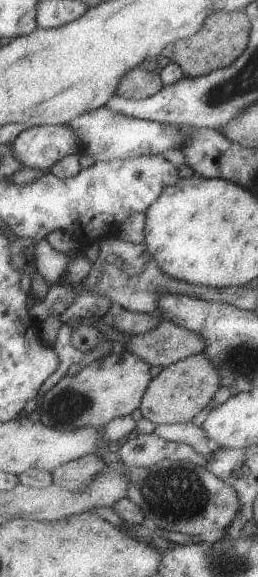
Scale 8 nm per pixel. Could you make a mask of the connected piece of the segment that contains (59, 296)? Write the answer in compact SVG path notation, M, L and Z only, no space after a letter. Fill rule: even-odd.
M52 284L42 303L32 305L31 314L42 324L50 314L63 316L73 305L77 290L72 285Z

